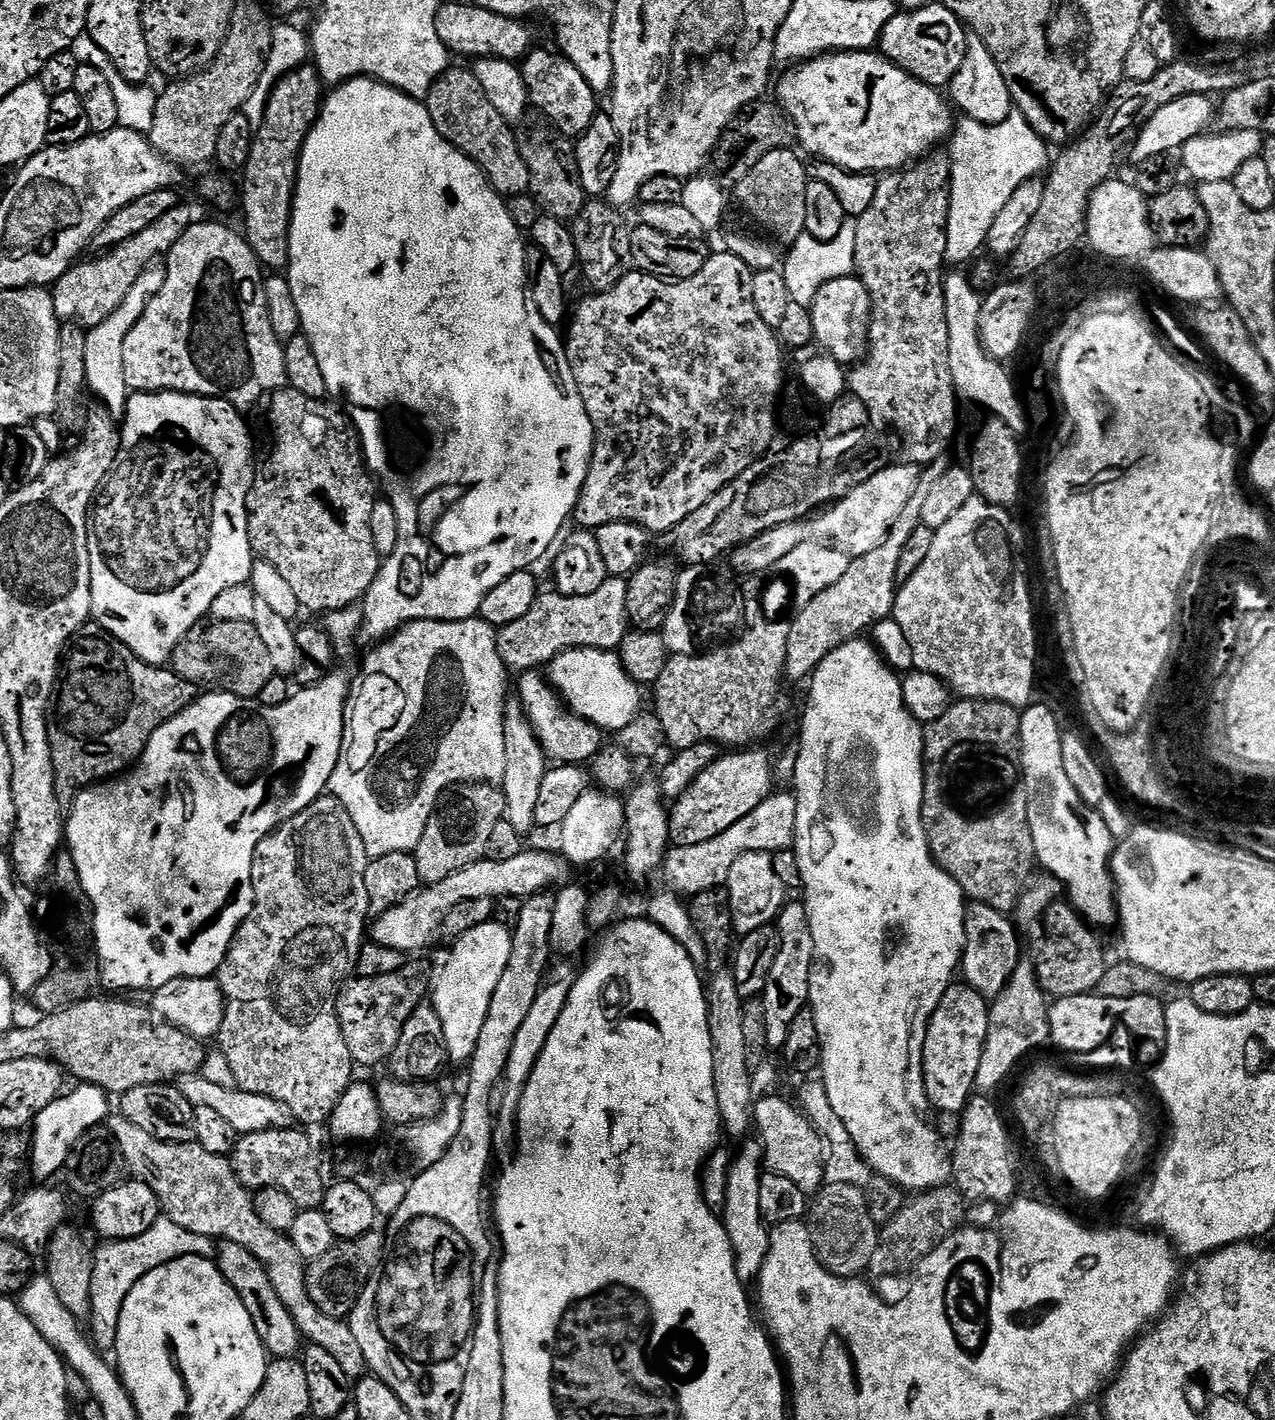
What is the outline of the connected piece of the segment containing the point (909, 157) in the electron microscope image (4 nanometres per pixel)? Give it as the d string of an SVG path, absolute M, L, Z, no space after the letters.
M875 51L834 52L814 56L785 72L788 73L777 86L775 99L787 116L798 144L809 152L809 157L822 159L848 172L887 174L903 169L943 145L940 143L943 140L945 143L953 131L953 109L949 101L945 97L944 101L937 89L915 80L897 64L891 64L884 55Z

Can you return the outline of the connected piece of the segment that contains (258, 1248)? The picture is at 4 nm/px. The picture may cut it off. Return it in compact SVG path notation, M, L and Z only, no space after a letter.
M119 1114L109 1115L106 1127L122 1150L129 1173L154 1190L167 1219L178 1222L182 1230L202 1234L213 1242L229 1240L246 1246L246 1250L264 1264L270 1282L274 1282L274 1290L278 1290L278 1298L282 1298L282 1306L290 1310L290 1318L294 1318L301 1337L309 1345L331 1354L353 1382L368 1372L364 1351L358 1346L358 1338L354 1338L351 1323L336 1320L316 1307L308 1293L306 1261L288 1234L266 1226L266 1222L258 1218L253 1193L239 1180L229 1157L210 1154L210 1150L195 1142L175 1144L159 1140Z

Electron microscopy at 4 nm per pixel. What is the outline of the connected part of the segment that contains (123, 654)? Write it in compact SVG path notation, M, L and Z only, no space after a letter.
M81 635L71 641L70 653L63 661L50 705L48 737L56 775L56 793L64 810L71 809L79 792L131 769L146 750L154 730L198 699L197 685L173 672L171 667L142 662L142 658L138 658L138 654L134 654L134 650L127 648L121 640L99 635Z

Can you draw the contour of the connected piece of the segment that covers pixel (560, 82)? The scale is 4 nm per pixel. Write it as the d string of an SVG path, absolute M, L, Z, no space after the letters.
M533 47L522 61L528 103L561 132L558 132L561 137L579 138L598 115L598 93L592 89L590 82L586 82L586 78L582 78L582 70L578 70L578 66L571 64L559 51L551 51Z

